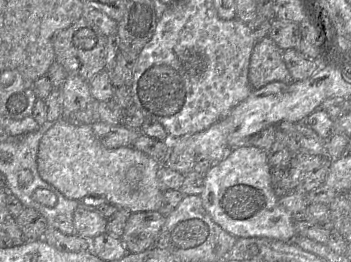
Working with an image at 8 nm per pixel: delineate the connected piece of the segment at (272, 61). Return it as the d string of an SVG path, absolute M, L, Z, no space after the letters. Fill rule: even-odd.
M269 36L256 42L250 57L248 78L252 90L260 89L274 81L294 81L285 65L283 51Z

